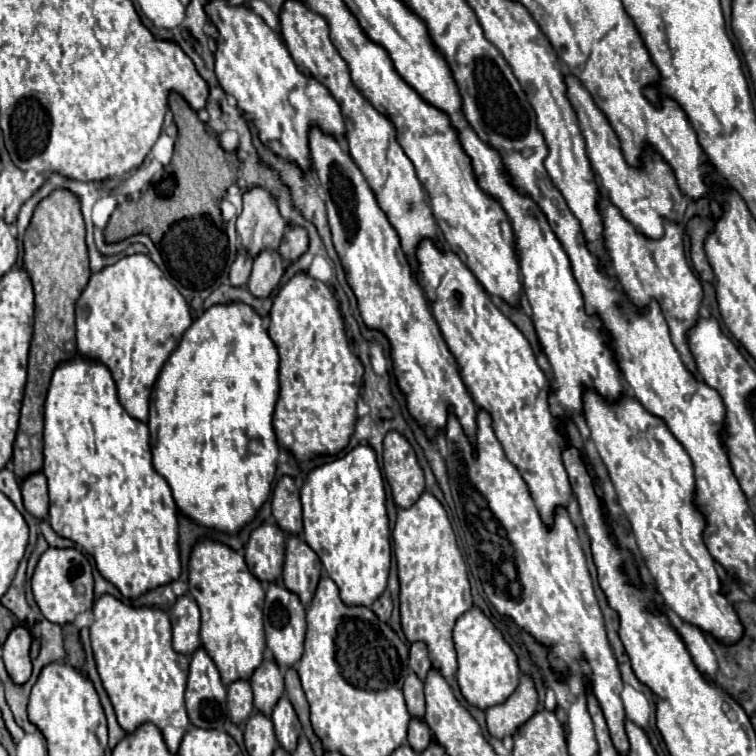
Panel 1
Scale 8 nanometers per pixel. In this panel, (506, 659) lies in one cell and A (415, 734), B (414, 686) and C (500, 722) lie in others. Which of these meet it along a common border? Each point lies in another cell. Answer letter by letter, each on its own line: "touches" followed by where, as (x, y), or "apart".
A: apart
B: apart
C: touches (507, 697)

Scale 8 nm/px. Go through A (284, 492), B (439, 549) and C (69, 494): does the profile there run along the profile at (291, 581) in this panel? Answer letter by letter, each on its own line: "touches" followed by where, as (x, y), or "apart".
A: touches (294, 533)
B: apart
C: apart

